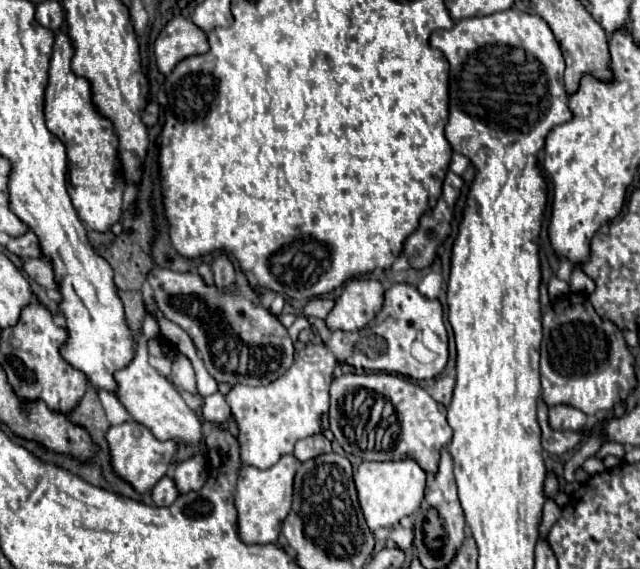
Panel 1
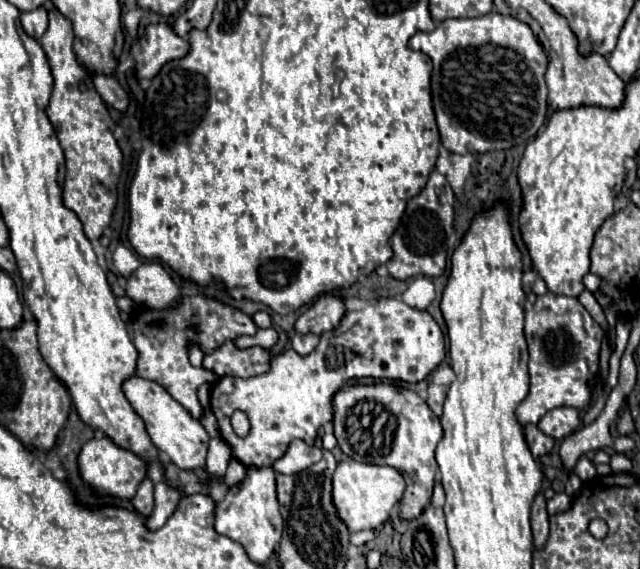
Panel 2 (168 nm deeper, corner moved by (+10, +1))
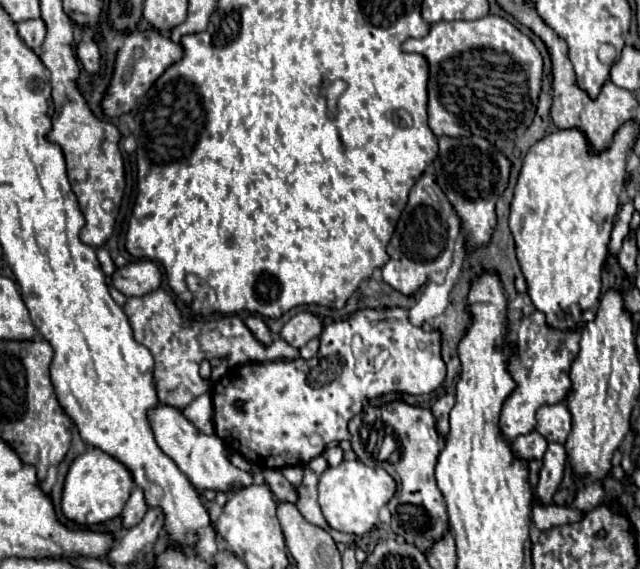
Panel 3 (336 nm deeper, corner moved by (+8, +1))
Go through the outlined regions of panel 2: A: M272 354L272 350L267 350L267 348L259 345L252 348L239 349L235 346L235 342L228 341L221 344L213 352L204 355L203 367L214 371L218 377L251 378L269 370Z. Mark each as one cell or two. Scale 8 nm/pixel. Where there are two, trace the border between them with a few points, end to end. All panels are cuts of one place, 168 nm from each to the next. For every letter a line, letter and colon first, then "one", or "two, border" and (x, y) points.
A: one

